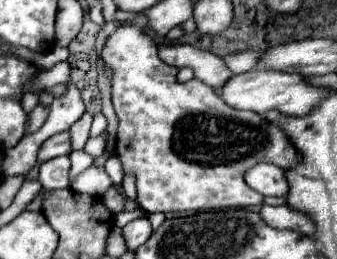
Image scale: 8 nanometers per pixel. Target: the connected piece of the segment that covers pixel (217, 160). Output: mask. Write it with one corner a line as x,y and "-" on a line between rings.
122,24
108,38
100,56
114,70
112,104
120,120
116,154
122,160
124,174
136,176
136,200
146,212
166,214
260,206
258,202
252,202
252,188
244,182
246,170
260,162
270,162
284,170
290,170
302,162
300,152
280,126
268,122
260,114
230,108
216,92
212,92
208,86
204,86
204,82
196,78
184,84
178,82
178,68
168,66
158,58
154,40
146,32
142,32
142,28

